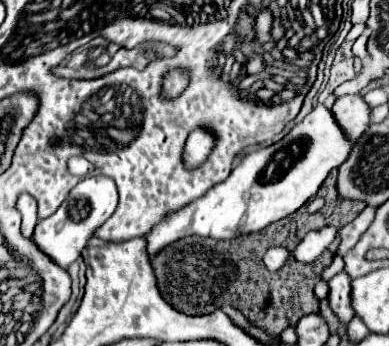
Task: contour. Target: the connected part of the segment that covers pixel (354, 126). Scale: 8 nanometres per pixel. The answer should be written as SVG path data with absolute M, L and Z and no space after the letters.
M342 95L336 99L332 113L350 139L358 139L370 127L370 105L362 95Z

